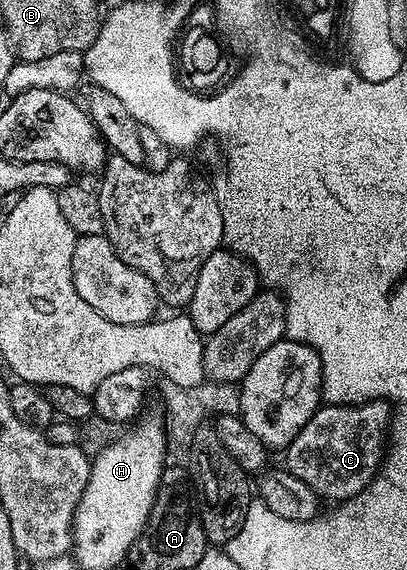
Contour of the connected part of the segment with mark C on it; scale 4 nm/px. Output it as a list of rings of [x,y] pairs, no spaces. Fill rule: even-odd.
[[[384,399],[362,401],[360,405],[322,404],[284,450],[284,468],[295,475],[295,479],[303,479],[303,483],[326,502],[340,503],[359,495],[381,468],[386,426],[390,421],[391,406]],[[381,425],[385,425],[385,429]]]

